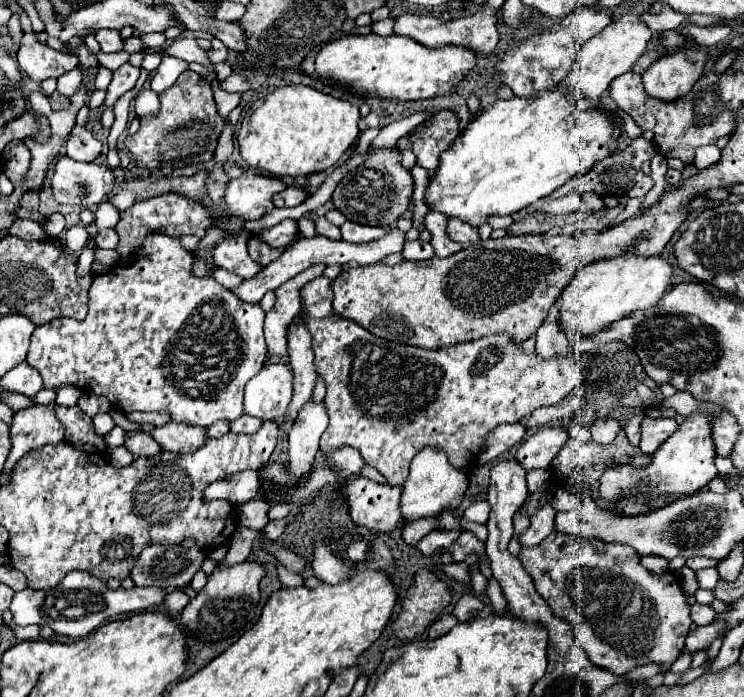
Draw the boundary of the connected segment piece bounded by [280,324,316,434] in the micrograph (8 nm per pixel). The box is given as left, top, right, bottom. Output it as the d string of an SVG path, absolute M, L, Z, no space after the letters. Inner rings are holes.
M302 324L290 326L288 332L288 358L290 358L290 368L294 372L294 394L288 406L288 414L284 422L280 424L280 430L288 434L290 426L294 426L294 414L308 402L314 390L316 382L316 370L314 370L314 354L310 348L310 334Z

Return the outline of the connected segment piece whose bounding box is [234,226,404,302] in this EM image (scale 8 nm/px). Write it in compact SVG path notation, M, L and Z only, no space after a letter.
M396 226L390 230L388 236L380 238L380 240L374 240L374 242L368 242L368 244L350 244L350 242L336 242L336 240L330 240L326 236L314 236L314 238L298 238L298 242L292 242L278 260L274 260L272 264L268 264L266 268L262 268L262 274L258 274L258 278L250 278L250 280L244 280L238 288L234 288L234 294L244 300L244 302L260 302L260 298L268 292L268 290L276 290L280 284L288 282L290 278L294 278L296 274L300 274L302 270L310 268L312 264L360 264L360 266L366 266L366 264L376 264L380 262L386 254L392 254L392 252L400 252L404 246L404 232L400 232Z

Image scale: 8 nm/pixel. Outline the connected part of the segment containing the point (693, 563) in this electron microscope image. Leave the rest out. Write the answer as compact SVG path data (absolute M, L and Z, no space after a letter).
M701 556L691 557L686 560L686 566L691 568L693 571L716 565L717 565L716 560Z

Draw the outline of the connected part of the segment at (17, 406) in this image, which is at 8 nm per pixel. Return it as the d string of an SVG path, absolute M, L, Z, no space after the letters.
M6 394L6 402L4 404L8 404L12 408L12 412L18 412L22 408L34 406L34 400L32 398L22 398L22 394Z

